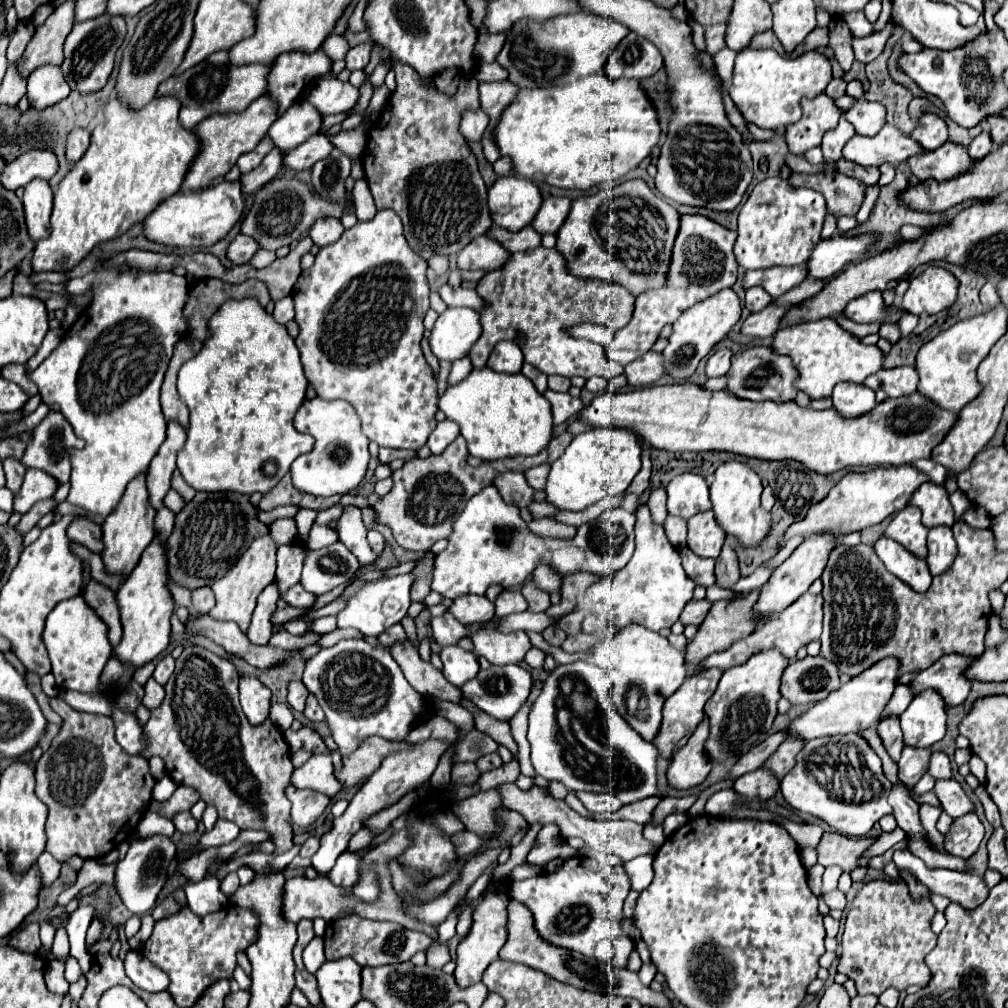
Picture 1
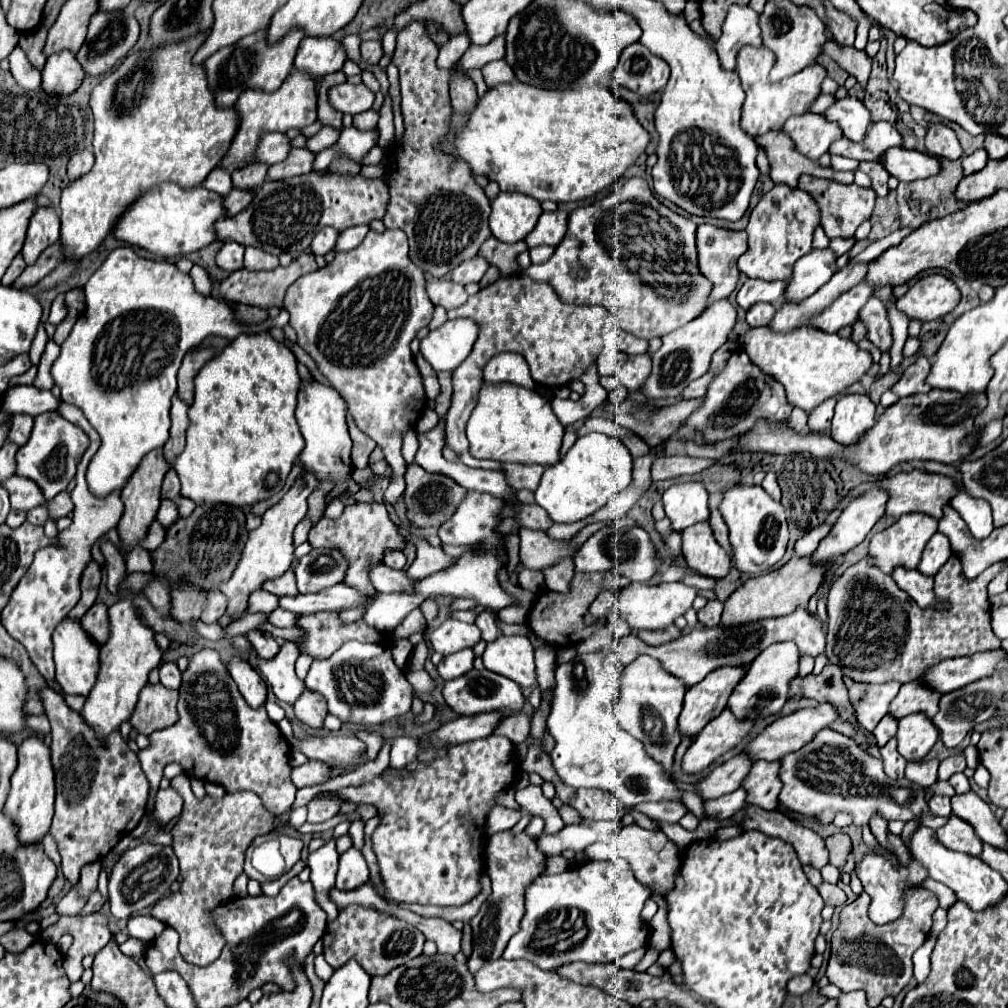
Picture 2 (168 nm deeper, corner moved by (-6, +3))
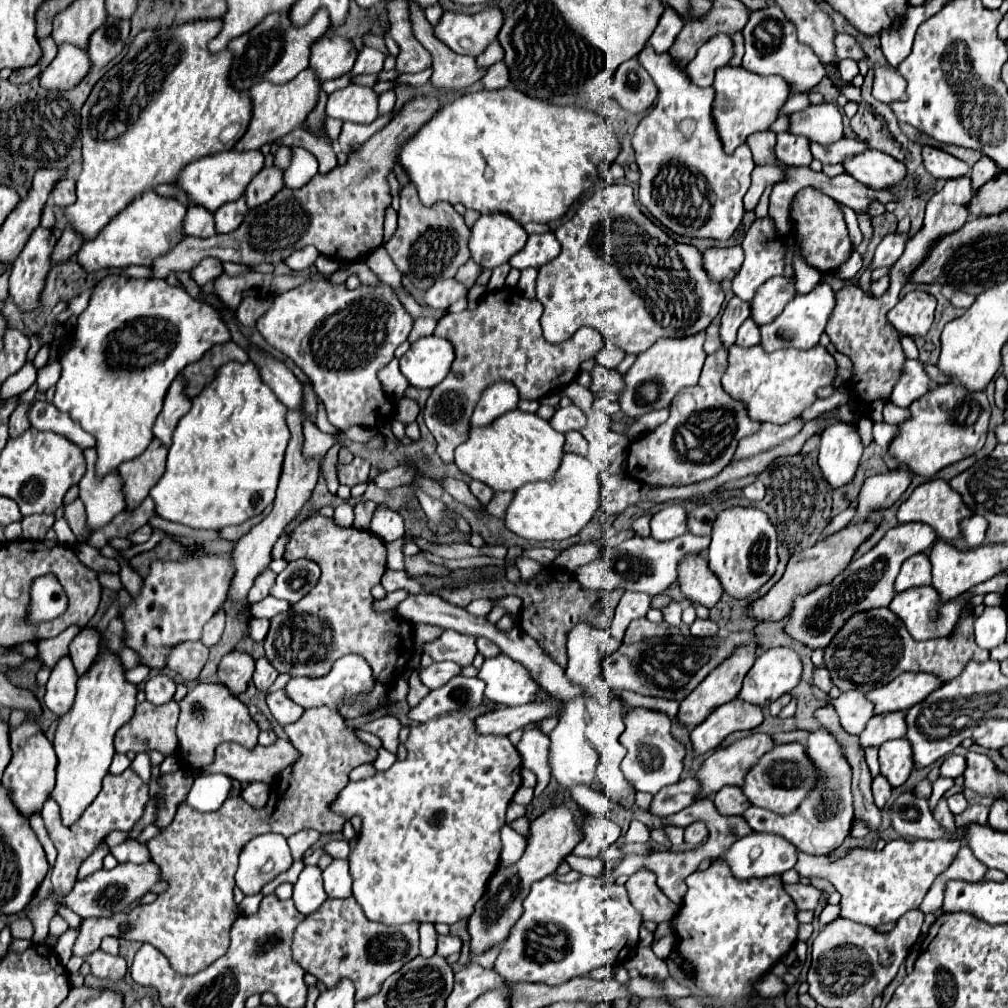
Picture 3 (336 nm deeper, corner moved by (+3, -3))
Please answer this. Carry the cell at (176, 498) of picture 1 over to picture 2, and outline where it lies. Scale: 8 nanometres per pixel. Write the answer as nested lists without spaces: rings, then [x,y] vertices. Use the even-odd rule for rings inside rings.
[[[162,501],[160,509],[158,509],[158,515],[156,515],[156,521],[158,521],[162,527],[170,527],[176,519],[178,519],[178,513],[176,513],[174,505],[170,505],[170,501]]]

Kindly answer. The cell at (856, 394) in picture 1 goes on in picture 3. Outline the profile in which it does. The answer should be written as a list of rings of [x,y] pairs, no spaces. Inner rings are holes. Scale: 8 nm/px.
[[[835,421],[821,433],[819,467],[823,477],[833,485],[841,487],[855,475],[863,453],[863,441],[859,429],[847,421]]]

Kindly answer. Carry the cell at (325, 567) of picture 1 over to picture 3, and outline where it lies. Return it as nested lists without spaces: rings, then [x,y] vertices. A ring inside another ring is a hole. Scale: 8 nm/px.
[[[311,559],[291,561],[285,567],[285,571],[281,571],[277,575],[271,595],[285,599],[289,603],[297,603],[317,585],[319,575],[321,575],[321,571],[319,571],[317,563],[311,563]]]

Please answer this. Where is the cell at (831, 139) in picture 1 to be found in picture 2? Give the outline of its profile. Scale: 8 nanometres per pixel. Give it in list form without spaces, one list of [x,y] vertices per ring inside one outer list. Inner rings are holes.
[[[838,155],[832,157],[832,169],[838,169],[838,171],[854,171],[856,167],[858,167],[858,161],[854,161],[854,159],[844,159],[844,157],[838,157]]]

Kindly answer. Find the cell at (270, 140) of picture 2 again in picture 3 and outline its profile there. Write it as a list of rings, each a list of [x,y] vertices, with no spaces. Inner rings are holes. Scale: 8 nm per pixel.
[[[231,149],[231,151],[223,151],[223,153],[209,155],[199,161],[189,163],[185,167],[185,171],[181,171],[181,175],[177,177],[177,183],[187,191],[187,195],[191,197],[193,203],[203,205],[211,211],[217,211],[223,203],[235,201],[245,193],[245,187],[263,169],[263,163],[265,163],[265,155],[259,149],[245,151],[245,153]]]

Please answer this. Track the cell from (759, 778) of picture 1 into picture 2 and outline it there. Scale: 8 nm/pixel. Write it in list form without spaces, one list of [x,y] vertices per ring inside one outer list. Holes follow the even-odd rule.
[[[736,789],[734,793],[706,801],[704,803],[704,817],[724,821],[724,819],[730,819],[732,815],[736,815],[738,811],[742,811],[744,805],[746,805],[746,791]]]

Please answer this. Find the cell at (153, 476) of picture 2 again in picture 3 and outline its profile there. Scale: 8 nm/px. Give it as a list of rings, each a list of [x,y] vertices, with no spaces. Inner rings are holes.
[[[155,437],[143,455],[119,465],[119,475],[123,479],[123,495],[127,501],[125,511],[133,511],[133,507],[139,507],[141,501],[149,495],[151,487],[165,471],[165,459],[167,449]]]

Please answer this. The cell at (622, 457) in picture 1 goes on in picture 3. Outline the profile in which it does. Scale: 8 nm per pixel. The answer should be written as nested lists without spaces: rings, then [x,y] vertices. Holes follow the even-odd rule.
[[[565,453],[553,483],[537,481],[515,491],[515,499],[511,501],[505,517],[507,527],[517,535],[535,541],[561,541],[577,535],[599,509],[603,469],[605,465],[599,459],[583,457],[579,453]]]

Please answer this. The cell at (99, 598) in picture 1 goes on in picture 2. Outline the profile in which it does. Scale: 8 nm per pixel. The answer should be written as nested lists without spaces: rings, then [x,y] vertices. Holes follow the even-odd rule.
[[[96,603],[86,617],[82,617],[82,629],[94,643],[104,645],[108,637],[108,607],[104,603]]]

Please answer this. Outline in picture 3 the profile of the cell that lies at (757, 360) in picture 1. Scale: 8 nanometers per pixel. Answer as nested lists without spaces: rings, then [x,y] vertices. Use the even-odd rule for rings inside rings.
[[[719,349],[707,355],[699,383],[685,387],[671,403],[669,419],[655,431],[635,439],[627,457],[627,473],[651,487],[687,485],[717,475],[733,457],[737,443],[761,429],[761,423],[749,419],[749,411],[721,387],[721,375],[727,367],[727,351]]]

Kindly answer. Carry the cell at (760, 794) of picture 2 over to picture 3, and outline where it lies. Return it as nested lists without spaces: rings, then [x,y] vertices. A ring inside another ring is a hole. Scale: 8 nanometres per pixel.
[[[723,787],[717,791],[713,803],[721,815],[743,815],[745,807],[751,805],[745,795],[741,795],[741,787]]]

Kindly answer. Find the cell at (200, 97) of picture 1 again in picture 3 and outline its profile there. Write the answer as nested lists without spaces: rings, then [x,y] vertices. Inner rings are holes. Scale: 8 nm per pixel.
[[[319,9],[311,21],[303,27],[293,27],[287,13],[271,13],[267,15],[255,29],[249,33],[233,39],[229,43],[229,51],[233,53],[233,63],[229,71],[229,83],[237,91],[247,91],[259,81],[269,83],[287,83],[291,81],[299,71],[309,67],[309,49],[315,39],[319,39],[329,29],[329,15],[325,9]],[[261,71],[261,79],[259,79]]]

